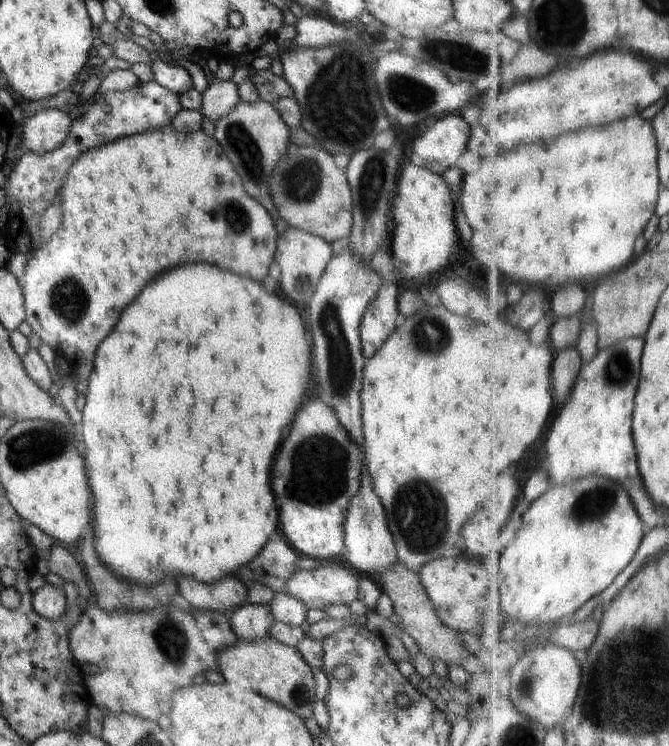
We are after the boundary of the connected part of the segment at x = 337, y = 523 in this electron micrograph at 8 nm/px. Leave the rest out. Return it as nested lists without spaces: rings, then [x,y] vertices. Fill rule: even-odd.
[[[318,398],[308,400],[298,410],[298,428],[296,416],[290,424],[290,434],[282,442],[282,448],[276,456],[272,470],[272,490],[276,496],[276,506],[280,514],[280,526],[284,538],[298,552],[310,558],[329,563],[342,560],[345,554],[344,523],[351,498],[359,491],[362,480],[362,450],[354,446],[350,434],[336,416],[336,412]]]

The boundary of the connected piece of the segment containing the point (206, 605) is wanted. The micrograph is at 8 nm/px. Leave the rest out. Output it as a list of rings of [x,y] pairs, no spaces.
[[[178,576],[178,590],[192,608],[212,610],[228,615],[229,612],[240,608],[248,602],[247,586],[240,582],[238,576],[226,576],[212,584],[202,584],[188,576]]]

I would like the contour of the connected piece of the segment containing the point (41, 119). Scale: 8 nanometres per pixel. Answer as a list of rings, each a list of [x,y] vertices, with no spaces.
[[[50,107],[23,120],[23,138],[29,152],[42,156],[58,148],[70,132],[72,118],[68,113]]]

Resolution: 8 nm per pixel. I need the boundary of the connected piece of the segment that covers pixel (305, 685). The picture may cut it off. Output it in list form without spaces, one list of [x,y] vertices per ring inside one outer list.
[[[272,637],[262,638],[256,642],[238,639],[238,644],[218,654],[218,666],[228,682],[234,682],[244,690],[258,690],[260,696],[284,706],[302,720],[306,721],[314,716],[313,704],[316,699],[314,674],[297,648],[284,646]]]

